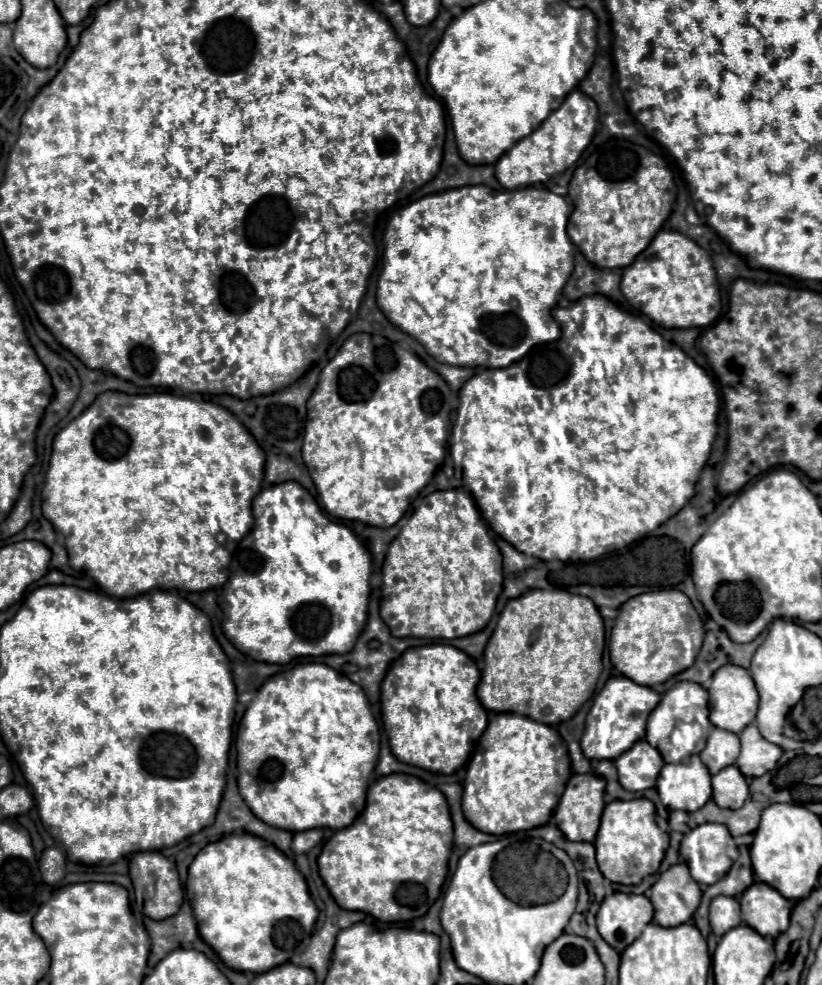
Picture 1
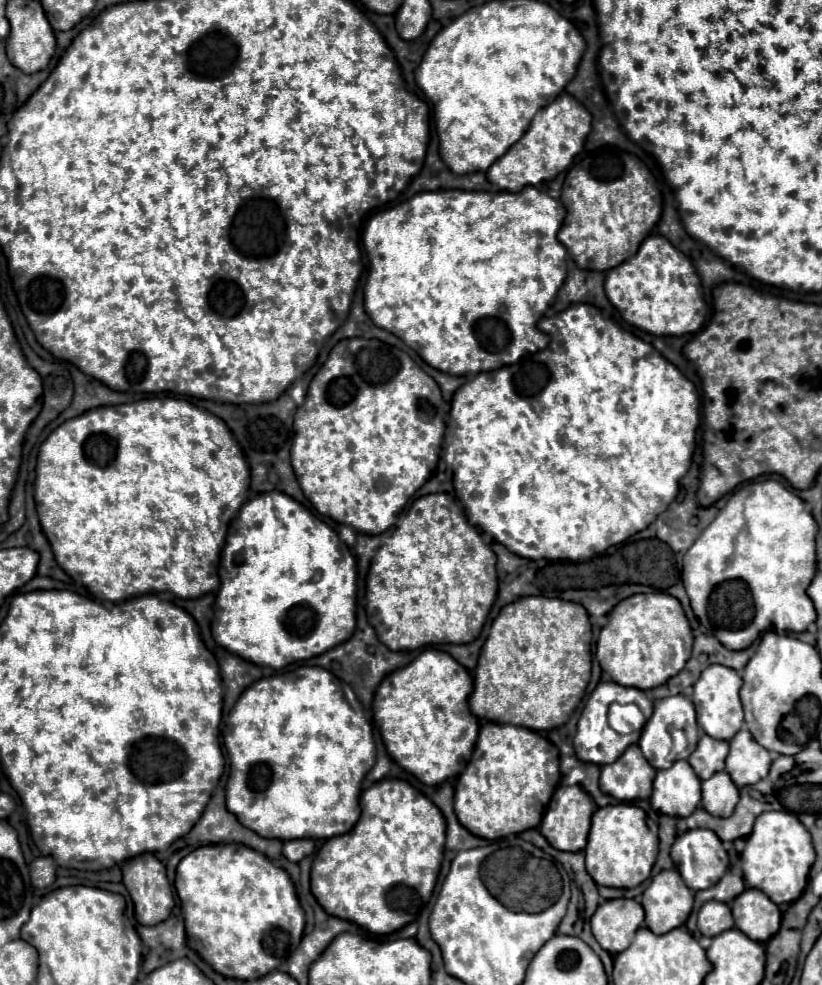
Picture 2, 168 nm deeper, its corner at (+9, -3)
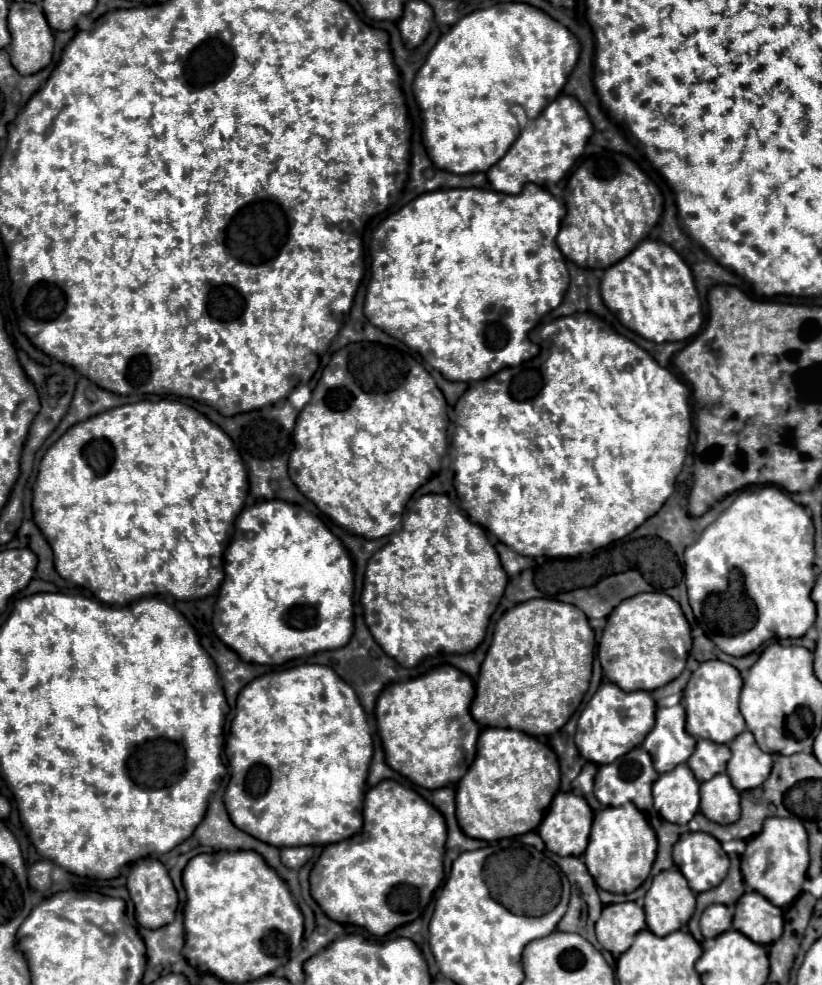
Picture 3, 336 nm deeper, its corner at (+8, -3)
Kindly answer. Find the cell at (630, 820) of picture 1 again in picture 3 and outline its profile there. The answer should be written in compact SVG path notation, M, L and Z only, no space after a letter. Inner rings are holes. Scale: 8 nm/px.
M628 802L618 808L604 808L594 816L590 842L584 852L584 862L594 882L602 890L626 894L634 892L648 878L652 862L656 858L656 844L656 834L646 822L644 814Z

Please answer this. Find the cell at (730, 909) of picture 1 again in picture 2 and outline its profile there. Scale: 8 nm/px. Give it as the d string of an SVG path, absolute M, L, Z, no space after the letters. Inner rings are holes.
M705 902L699 910L699 920L697 928L701 930L703 936L717 936L723 930L733 928L733 918L731 918L731 908L725 902Z

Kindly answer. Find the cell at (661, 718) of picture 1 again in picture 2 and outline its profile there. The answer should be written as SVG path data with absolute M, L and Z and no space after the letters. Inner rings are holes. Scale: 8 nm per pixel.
M677 694L677 696L667 696L667 698L661 698L661 700L655 700L653 716L643 726L643 732L641 732L641 738L639 738L639 748L643 750L643 754L651 762L651 766L655 766L657 770L661 770L661 768L671 766L675 760L687 760L693 753L693 750L695 750L697 740L699 740L699 726L697 726L693 702L687 696ZM671 730L683 730L685 732L685 736L687 736L687 748L683 752L675 752Z

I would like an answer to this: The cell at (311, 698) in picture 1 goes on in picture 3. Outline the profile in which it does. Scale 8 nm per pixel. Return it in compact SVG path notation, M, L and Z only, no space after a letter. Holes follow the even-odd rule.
M300 664L284 670L276 670L270 674L264 674L260 678L254 678L250 684L246 684L236 702L236 716L230 726L230 736L226 740L226 758L230 764L230 782L226 788L224 804L230 814L230 820L236 828L244 830L246 834L252 834L254 838L260 838L266 844L272 844L276 848L284 846L326 846L334 844L346 838L352 838L362 828L362 800L364 800L364 788L366 788L366 776L368 766L373 756L373 739L364 708L358 702L356 692L328 666L320 664Z

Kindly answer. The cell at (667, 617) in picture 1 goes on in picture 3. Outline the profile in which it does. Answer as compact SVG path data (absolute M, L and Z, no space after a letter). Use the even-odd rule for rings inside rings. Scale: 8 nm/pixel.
M645 592L620 602L608 616L608 624L598 644L598 658L604 678L624 692L652 692L680 676L690 648L690 624L682 614L680 604L664 592Z

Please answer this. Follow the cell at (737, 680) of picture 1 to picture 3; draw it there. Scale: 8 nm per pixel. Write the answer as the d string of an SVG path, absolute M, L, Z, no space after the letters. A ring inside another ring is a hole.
M708 660L692 672L686 688L682 706L686 708L686 732L694 738L706 738L716 744L728 744L740 732L746 730L746 722L738 710L738 696L742 690L742 676L740 672L722 662L722 660Z

